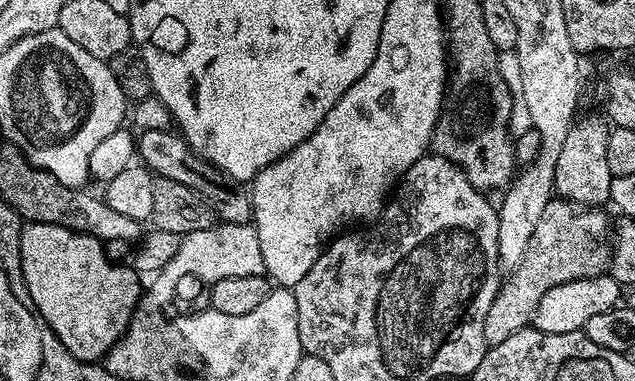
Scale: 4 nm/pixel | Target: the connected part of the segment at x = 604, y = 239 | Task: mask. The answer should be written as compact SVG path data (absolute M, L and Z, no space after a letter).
M552 198L545 206L537 227L533 229L533 238L529 238L525 258L521 258L519 265L508 275L511 277L508 280L506 277L500 283L493 306L489 306L489 314L485 314L483 333L488 346L505 342L505 338L517 334L517 330L528 327L534 321L541 298L545 298L553 286L604 275L611 267L612 247L613 224L610 219L607 221L603 210Z

